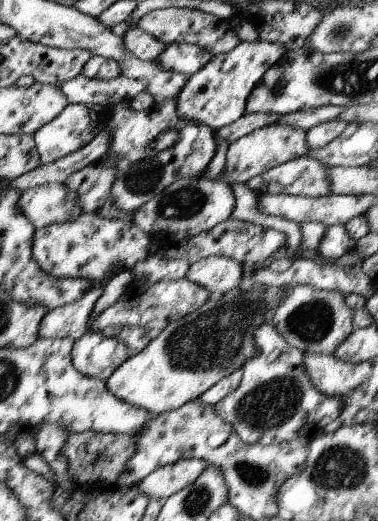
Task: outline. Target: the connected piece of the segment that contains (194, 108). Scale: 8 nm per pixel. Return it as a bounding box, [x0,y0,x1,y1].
[177,40,286,132]

